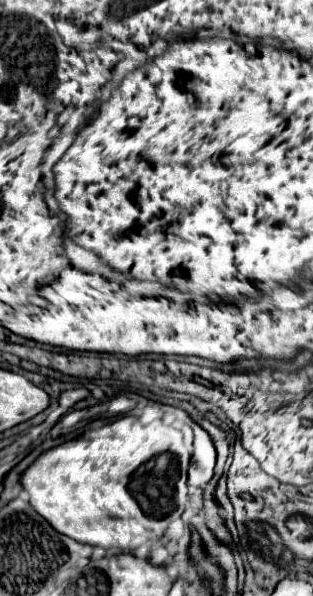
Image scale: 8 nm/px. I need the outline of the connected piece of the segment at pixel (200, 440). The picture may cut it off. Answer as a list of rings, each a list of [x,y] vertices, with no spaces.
[[[193,423],[191,429],[195,433],[195,441],[193,441],[195,451],[193,451],[193,457],[191,457],[193,469],[191,469],[191,475],[189,475],[189,485],[205,487],[213,479],[215,449],[213,449],[213,443],[209,441],[209,435],[197,423]]]

